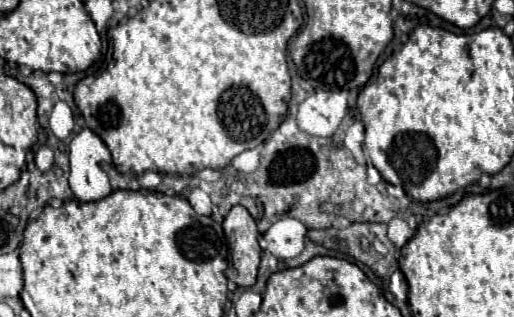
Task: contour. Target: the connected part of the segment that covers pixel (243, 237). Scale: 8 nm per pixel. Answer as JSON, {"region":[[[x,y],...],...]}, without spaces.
{"region":[[[241,205],[233,207],[223,221],[223,231],[229,241],[229,269],[225,275],[237,285],[255,285],[257,269],[261,261],[259,231],[255,219]]]}

